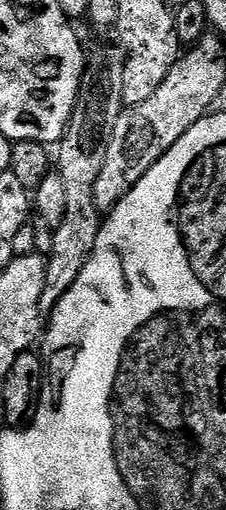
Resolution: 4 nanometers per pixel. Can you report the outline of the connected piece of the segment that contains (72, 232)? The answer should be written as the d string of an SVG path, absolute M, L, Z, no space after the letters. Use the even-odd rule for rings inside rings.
M103 43L96 47L88 46L75 108L67 117L67 126L61 131L63 140L59 143L57 173L65 185L65 213L51 233L53 245L46 256L47 276L45 289L41 289L40 316L47 317L54 312L61 297L69 293L73 281L77 281L81 269L85 269L93 253L101 226L101 215L95 210L93 201L93 189L105 165L105 147L111 130L124 106L122 50L115 45L106 47Z

